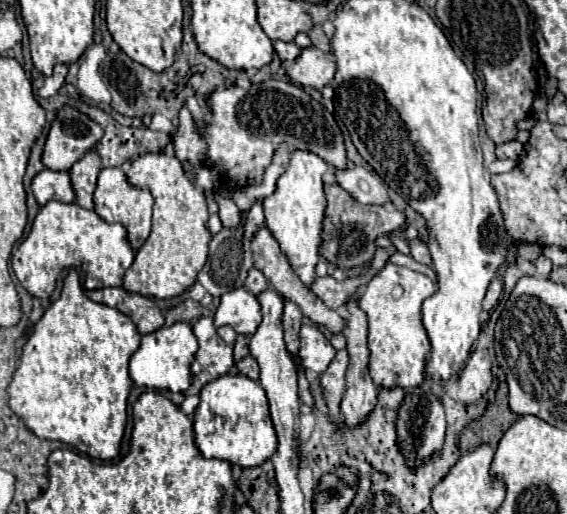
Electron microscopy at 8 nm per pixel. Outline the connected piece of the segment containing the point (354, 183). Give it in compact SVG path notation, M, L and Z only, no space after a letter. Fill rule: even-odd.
M362 166L336 170L336 180L346 192L350 192L362 204L382 204L382 206L390 204L390 196L382 178L378 174L368 172Z

